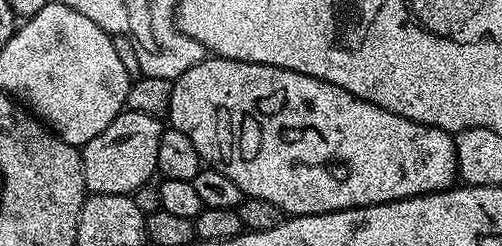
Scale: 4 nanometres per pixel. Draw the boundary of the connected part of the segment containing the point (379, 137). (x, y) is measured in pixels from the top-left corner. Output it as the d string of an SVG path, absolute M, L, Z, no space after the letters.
M212 56L198 62L198 66L190 66L186 74L172 81L172 93L170 94L170 110L166 117L171 127L182 130L190 142L194 142L194 150L198 150L201 161L207 167L226 174L242 191L245 197L253 196L262 198L266 202L274 202L289 217L317 216L323 212L341 212L347 208L365 208L375 204L385 204L395 200L405 200L411 196L425 196L431 192L445 192L457 183L456 167L456 141L453 133L426 126L418 122L410 122L410 118L402 118L402 114L394 114L390 110L382 110L382 106L374 106L346 90L342 86L334 86L325 80L310 78L306 74L298 74L294 70L286 70L278 66L266 66L254 62L242 62L231 60L221 56Z

